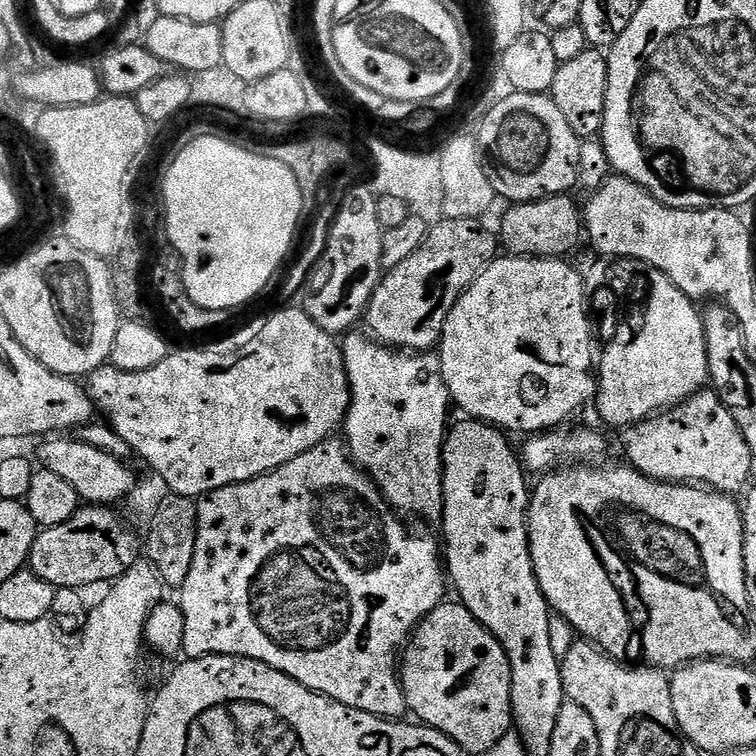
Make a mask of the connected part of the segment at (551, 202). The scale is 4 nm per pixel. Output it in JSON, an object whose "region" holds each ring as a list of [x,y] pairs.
{"region":[[[571,195],[547,196],[545,200],[532,200],[528,204],[512,204],[509,212],[500,220],[500,232],[498,240],[504,244],[513,256],[551,256],[553,258],[564,258],[568,251],[582,240],[582,208],[578,203],[572,201]]]}

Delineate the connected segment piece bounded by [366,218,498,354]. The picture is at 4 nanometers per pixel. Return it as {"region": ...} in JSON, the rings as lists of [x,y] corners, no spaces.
{"region":[[[441,219],[441,224],[433,223],[428,229],[428,237],[402,262],[402,266],[394,266],[387,269],[384,278],[374,290],[374,294],[368,303],[366,313],[367,331],[379,343],[397,350],[407,350],[413,354],[435,349],[440,343],[440,333],[444,330],[444,323],[450,314],[450,310],[458,302],[460,295],[465,292],[497,259],[498,240],[483,228],[483,223],[476,220],[450,220]]]}

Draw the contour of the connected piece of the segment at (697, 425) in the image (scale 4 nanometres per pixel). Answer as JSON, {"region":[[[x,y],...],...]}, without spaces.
{"region":[[[711,390],[695,392],[690,399],[683,400],[675,408],[661,411],[643,420],[641,424],[623,429],[622,436],[624,448],[628,451],[627,463],[651,480],[664,480],[668,484],[707,486],[725,494],[736,494],[736,491],[740,492],[749,483],[748,475],[751,474],[754,464],[750,446],[746,446],[746,438],[742,438],[742,430],[738,430],[738,422],[734,422],[730,410],[726,410],[726,406]]]}

